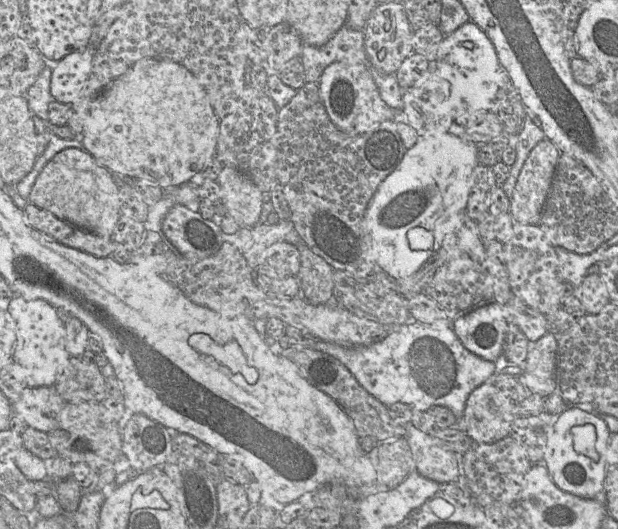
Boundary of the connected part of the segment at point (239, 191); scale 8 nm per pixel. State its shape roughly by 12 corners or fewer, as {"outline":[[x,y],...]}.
{"outline":[[223,166],[217,180],[227,213],[256,226],[263,195],[244,172]]}

